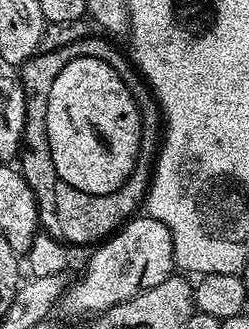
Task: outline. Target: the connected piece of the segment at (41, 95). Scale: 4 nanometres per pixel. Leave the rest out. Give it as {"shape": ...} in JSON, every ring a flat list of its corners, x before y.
{"shape":[[106,38,99,39,77,39,64,45,64,47,55,47,52,51,48,49,40,50,33,57,29,57,29,61,25,61,19,68,19,80,25,89,25,109,28,107,46,107,49,109,49,94,53,87,53,80,61,73,62,69,77,57,97,57,98,60,105,61,117,73,121,81,125,82,126,88,133,93,135,103,139,107,139,116,143,122,143,137,139,144,139,155,135,158,135,168,131,176,125,181,125,185,121,185,121,189,117,189,113,193,105,196,107,203,115,203,111,207,111,219,115,225,122,224,125,219,123,215,123,207,119,203,139,203,142,204,147,198,147,188,151,185,151,176,156,158,161,146,161,128,164,126,165,120,163,112,159,110,159,103,155,100,155,95,151,88,148,87,146,79,139,74,138,68,129,58,126,50,118,51,114,47,114,42,108,41]]}

